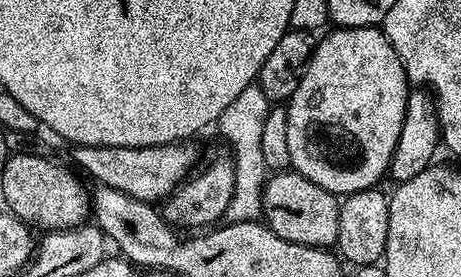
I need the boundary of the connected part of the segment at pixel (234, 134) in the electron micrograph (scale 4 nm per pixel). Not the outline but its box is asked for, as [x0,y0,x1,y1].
[215,83,271,222]

